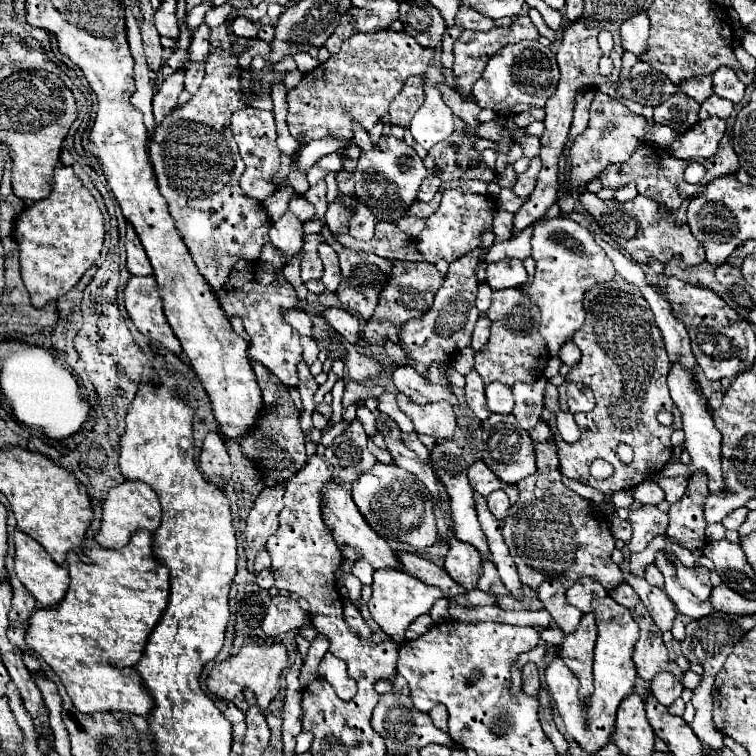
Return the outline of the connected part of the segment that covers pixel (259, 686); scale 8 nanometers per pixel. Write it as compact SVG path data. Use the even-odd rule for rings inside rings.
M247 644L241 648L241 652L237 656L231 656L229 660L215 664L209 678L207 678L207 688L209 692L213 692L215 696L237 704L243 712L247 710L247 702L245 696L241 696L241 692L245 688L251 688L257 694L259 700L259 710L265 712L269 708L269 704L277 698L279 694L279 676L283 672L283 668L287 668L287 648L283 644Z

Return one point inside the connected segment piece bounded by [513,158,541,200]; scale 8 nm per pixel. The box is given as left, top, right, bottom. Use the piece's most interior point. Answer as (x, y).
(525, 183)

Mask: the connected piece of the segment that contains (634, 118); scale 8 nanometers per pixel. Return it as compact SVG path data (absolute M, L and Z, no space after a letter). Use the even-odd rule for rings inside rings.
M595 92L595 100L591 104L591 120L583 134L579 134L569 146L569 164L571 170L567 174L565 188L571 192L573 188L581 188L587 182L595 180L609 164L623 164L631 158L631 154L645 144L647 120L629 112L617 98L611 98L603 92Z

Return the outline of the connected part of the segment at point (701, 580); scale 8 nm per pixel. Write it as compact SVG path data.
M669 552L669 558L675 566L675 572L677 572L677 582L691 590L699 600L709 600L709 594L711 594L711 582L709 582L709 570L707 568L685 568L679 558L675 554Z

